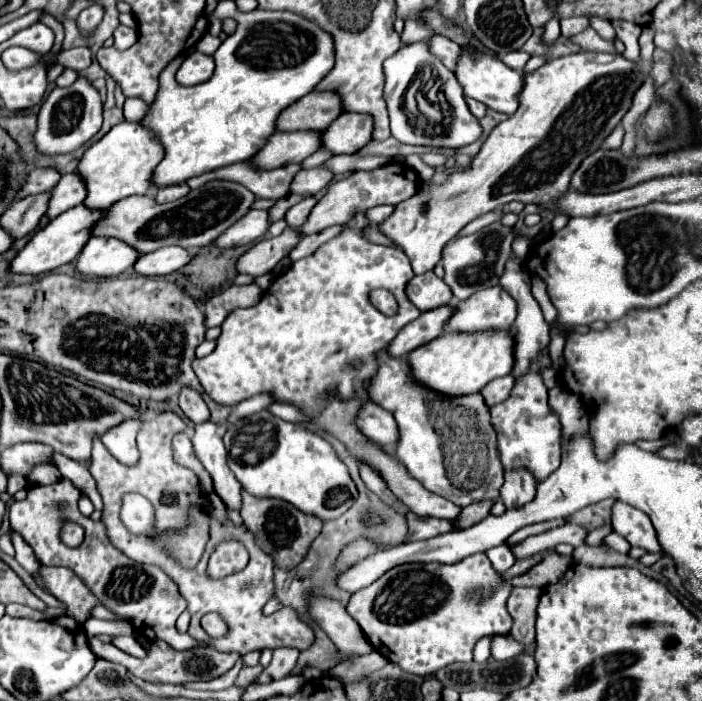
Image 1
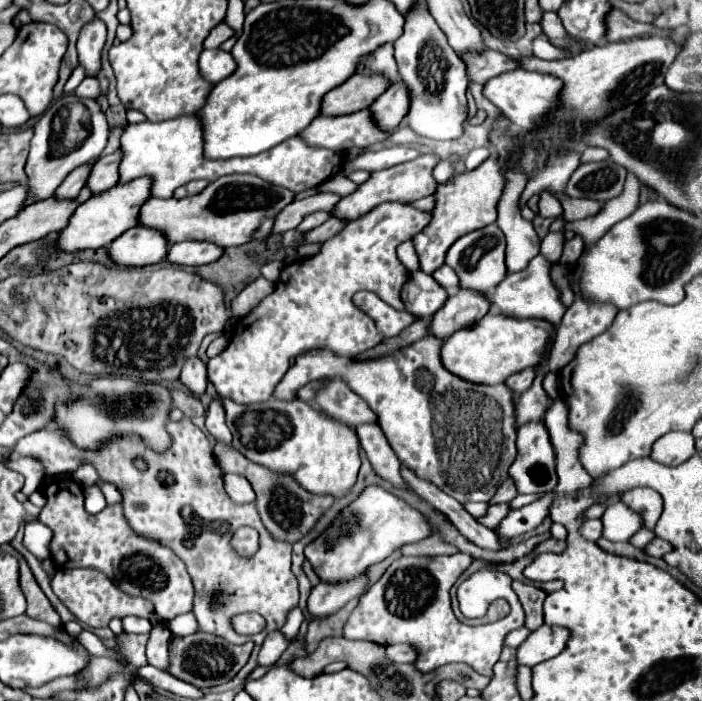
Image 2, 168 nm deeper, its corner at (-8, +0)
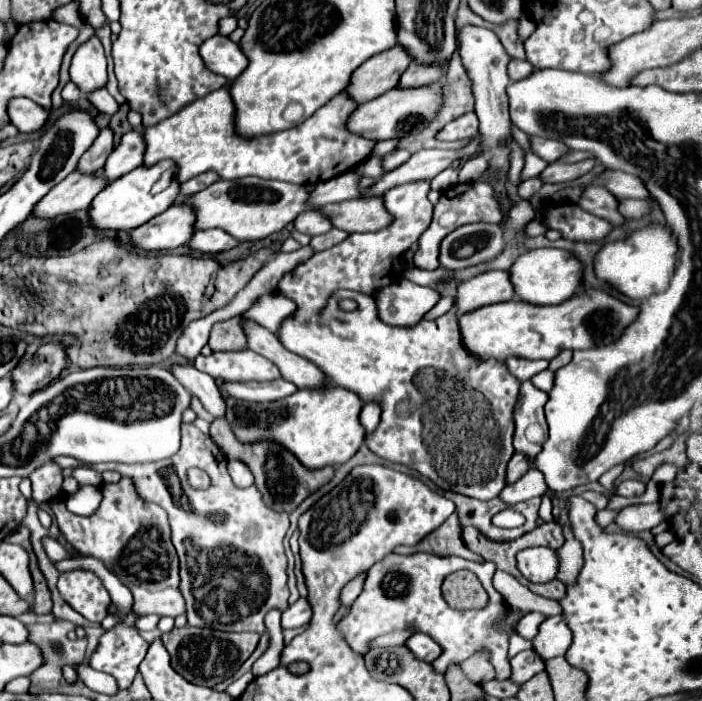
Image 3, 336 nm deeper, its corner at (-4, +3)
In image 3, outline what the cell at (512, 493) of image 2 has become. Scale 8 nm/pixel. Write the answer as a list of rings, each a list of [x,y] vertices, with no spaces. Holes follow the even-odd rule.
[[[514,453],[510,463],[508,463],[508,469],[506,469],[506,485],[516,483],[528,469],[530,469],[528,459],[524,455],[520,455],[520,453]]]

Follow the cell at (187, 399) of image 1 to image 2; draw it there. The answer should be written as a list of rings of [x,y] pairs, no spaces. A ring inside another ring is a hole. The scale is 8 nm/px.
[[[190,356],[184,366],[182,366],[182,374],[180,374],[182,384],[196,396],[202,396],[206,392],[208,380],[206,380],[206,364],[198,358],[198,356]]]

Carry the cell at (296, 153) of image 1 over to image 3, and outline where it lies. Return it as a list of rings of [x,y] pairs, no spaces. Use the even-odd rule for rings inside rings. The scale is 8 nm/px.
[[[426,85],[420,89],[392,89],[372,101],[358,105],[348,117],[346,129],[372,141],[406,137],[410,133],[422,131],[432,121],[440,103],[442,103],[442,85]]]

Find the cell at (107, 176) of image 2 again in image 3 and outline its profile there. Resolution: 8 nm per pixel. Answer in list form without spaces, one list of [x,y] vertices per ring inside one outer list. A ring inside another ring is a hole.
[[[140,131],[126,133],[118,147],[108,155],[108,161],[104,165],[104,177],[108,181],[116,181],[118,177],[130,173],[132,169],[142,165],[144,155],[144,139]]]

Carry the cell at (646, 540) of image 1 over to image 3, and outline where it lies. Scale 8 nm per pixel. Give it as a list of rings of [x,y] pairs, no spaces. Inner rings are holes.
[[[628,479],[628,481],[622,481],[616,491],[622,497],[640,497],[646,491],[646,483],[642,483],[638,479]]]

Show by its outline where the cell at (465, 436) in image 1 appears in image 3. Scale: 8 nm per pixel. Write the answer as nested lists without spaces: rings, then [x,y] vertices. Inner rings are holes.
[[[336,291],[314,323],[304,325],[288,317],[280,327],[278,339],[288,351],[318,365],[334,385],[356,393],[364,403],[378,403],[382,407],[378,429],[366,437],[368,449],[378,457],[416,469],[444,491],[476,497],[480,501],[494,499],[504,489],[506,465],[514,453],[512,411],[518,399],[520,381],[508,373],[502,361],[472,359],[462,347],[454,311],[448,311],[436,321],[422,319],[412,327],[392,327],[380,319],[374,297],[358,291]],[[342,299],[354,299],[358,307],[354,311],[342,311]],[[418,387],[426,387],[426,405],[430,405],[428,415],[424,413],[424,397]]]

